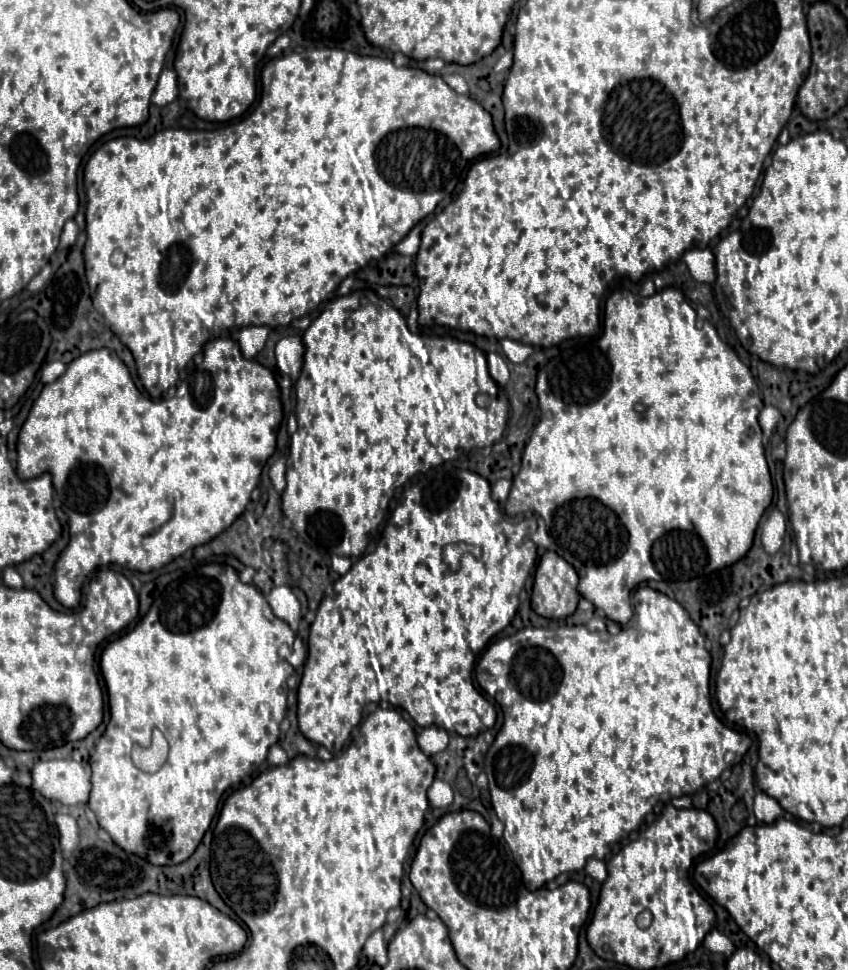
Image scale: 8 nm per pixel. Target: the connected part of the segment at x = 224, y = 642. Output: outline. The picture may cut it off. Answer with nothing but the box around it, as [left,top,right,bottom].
[91,565,295,865]

